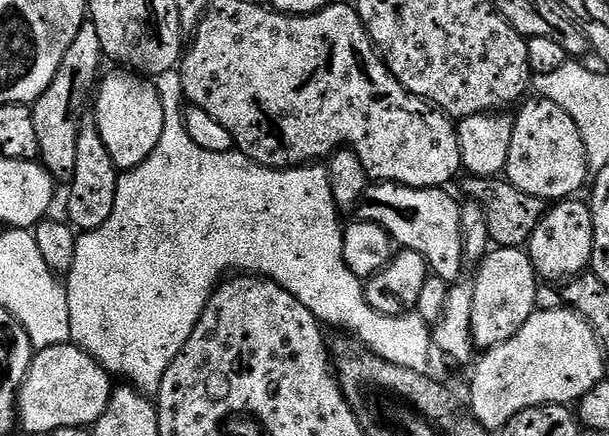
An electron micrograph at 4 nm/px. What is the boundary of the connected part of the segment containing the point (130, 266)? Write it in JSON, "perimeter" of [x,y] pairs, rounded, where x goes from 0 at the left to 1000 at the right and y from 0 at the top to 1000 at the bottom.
{"perimeter":[[[294,158],[274,161],[255,172],[253,190],[259,220],[266,229],[266,248],[271,250],[266,317],[240,367],[217,390],[202,392],[192,406],[187,486],[181,486],[181,505],[174,505],[174,514],[167,514],[159,528],[136,530],[125,550],[122,606],[112,617],[108,631],[118,784],[138,800],[179,858],[222,885],[232,904],[255,908],[263,901],[266,862],[273,862],[273,844],[279,844],[279,835],[286,835],[286,817],[297,812],[302,805],[305,780],[312,780],[312,761],[319,761],[319,752],[345,688],[348,667],[376,624],[399,624],[442,638],[445,647],[453,647],[463,661],[470,661],[470,670],[476,670],[476,679],[496,688],[496,697],[502,697],[502,706],[509,706],[512,722],[527,741],[555,748],[548,752],[568,759],[585,773],[627,826],[639,828],[640,835],[658,837],[660,844],[678,846],[680,853],[704,856],[709,849],[709,812],[713,814],[706,743],[700,734],[693,734],[693,725],[681,716],[634,725],[627,716],[608,706],[598,677],[599,649],[585,628],[575,624],[562,578],[562,550],[565,548],[565,518],[562,507],[558,509],[562,491],[548,459],[548,440],[542,431],[542,404],[537,388],[525,376],[507,376],[481,381],[470,390],[453,390],[448,381],[432,381],[422,372],[412,372],[407,360],[392,349],[371,353],[338,349],[338,339],[325,339],[325,330],[319,330],[319,321],[312,321],[302,291],[299,236],[304,232],[304,220]]]}

